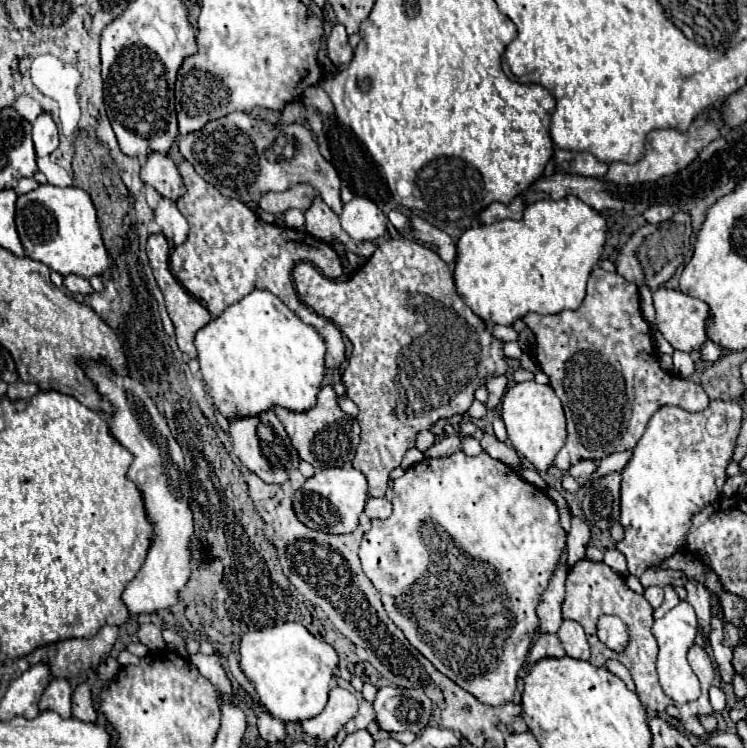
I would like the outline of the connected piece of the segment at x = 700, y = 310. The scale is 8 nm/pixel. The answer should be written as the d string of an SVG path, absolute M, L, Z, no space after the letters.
M661 286L657 292L653 292L653 302L655 302L655 328L665 336L665 340L681 352L691 352L699 350L703 342L707 340L705 334L705 320L709 318L709 306L693 296L687 296L679 290L669 290Z

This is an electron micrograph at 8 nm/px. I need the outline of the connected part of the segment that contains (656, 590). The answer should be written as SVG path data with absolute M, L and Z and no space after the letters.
M649 586L649 588L645 590L645 598L649 600L649 604L651 604L653 608L661 606L661 602L663 602L663 588L659 588L659 586Z

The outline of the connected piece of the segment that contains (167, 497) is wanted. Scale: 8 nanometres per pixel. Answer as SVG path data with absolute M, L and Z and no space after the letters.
M87 360L83 370L85 376L95 384L99 396L113 406L111 414L103 414L107 416L105 422L111 436L135 456L127 470L127 478L143 494L143 506L149 522L153 524L153 538L145 564L123 592L123 602L133 616L151 614L173 606L179 598L179 590L191 576L189 542L193 534L193 514L187 500L189 478L183 464L183 452L171 436L165 416L157 410L155 402L149 398L145 386L137 378L113 372L113 368L109 368L109 364L103 360Z

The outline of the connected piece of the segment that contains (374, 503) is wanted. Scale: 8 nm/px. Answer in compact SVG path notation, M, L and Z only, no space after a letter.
M369 498L365 504L367 518L389 518L391 516L391 502L387 498Z

